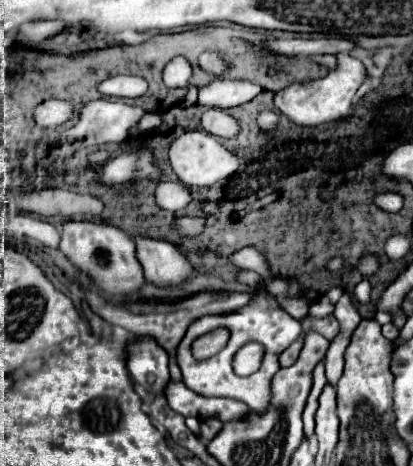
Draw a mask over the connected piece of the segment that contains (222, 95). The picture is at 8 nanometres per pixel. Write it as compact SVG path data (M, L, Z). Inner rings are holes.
M214 79L210 85L202 87L198 101L204 107L236 107L252 101L260 91L254 91L256 83L250 81L232 81L232 79Z

